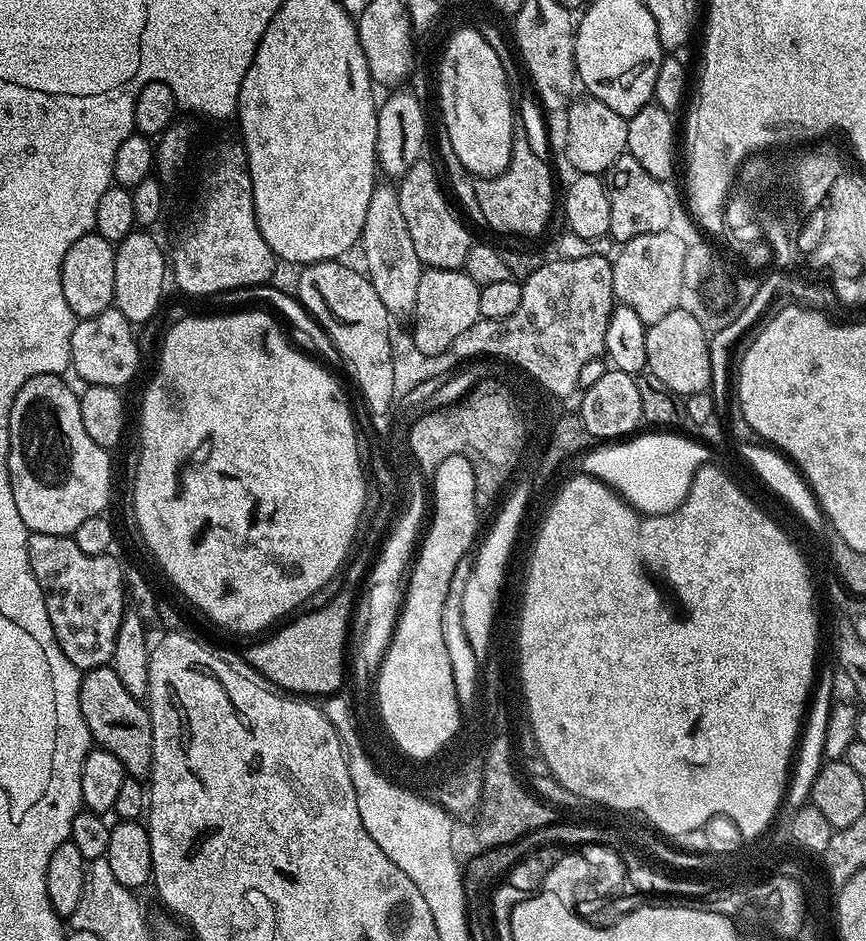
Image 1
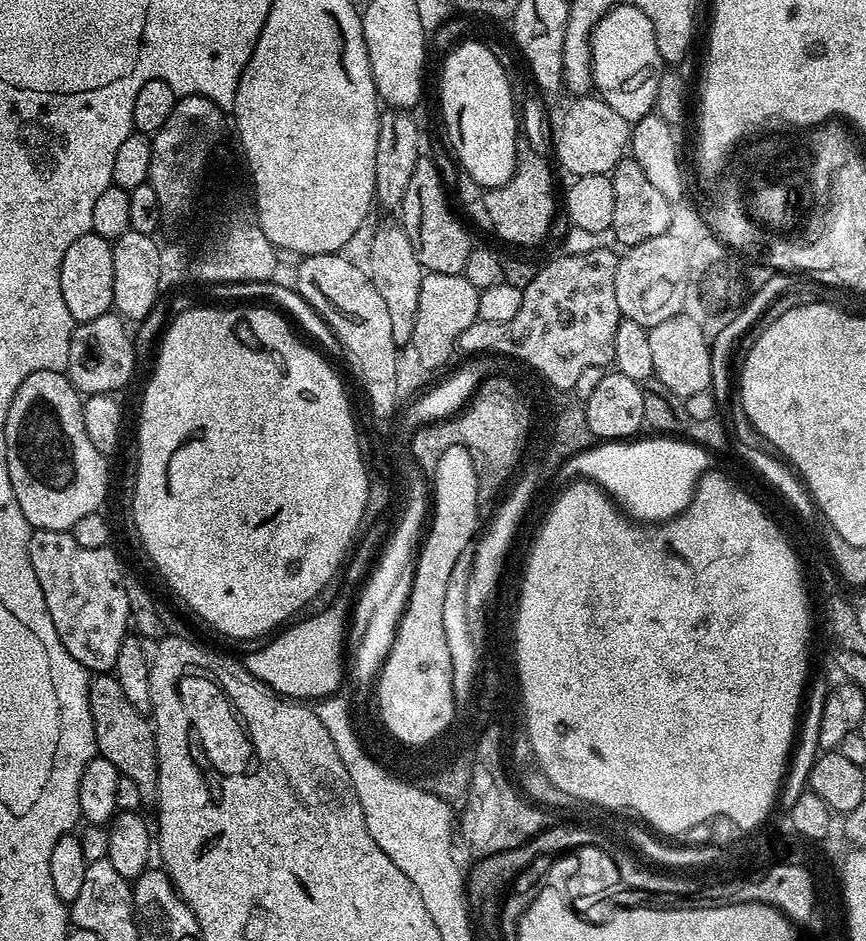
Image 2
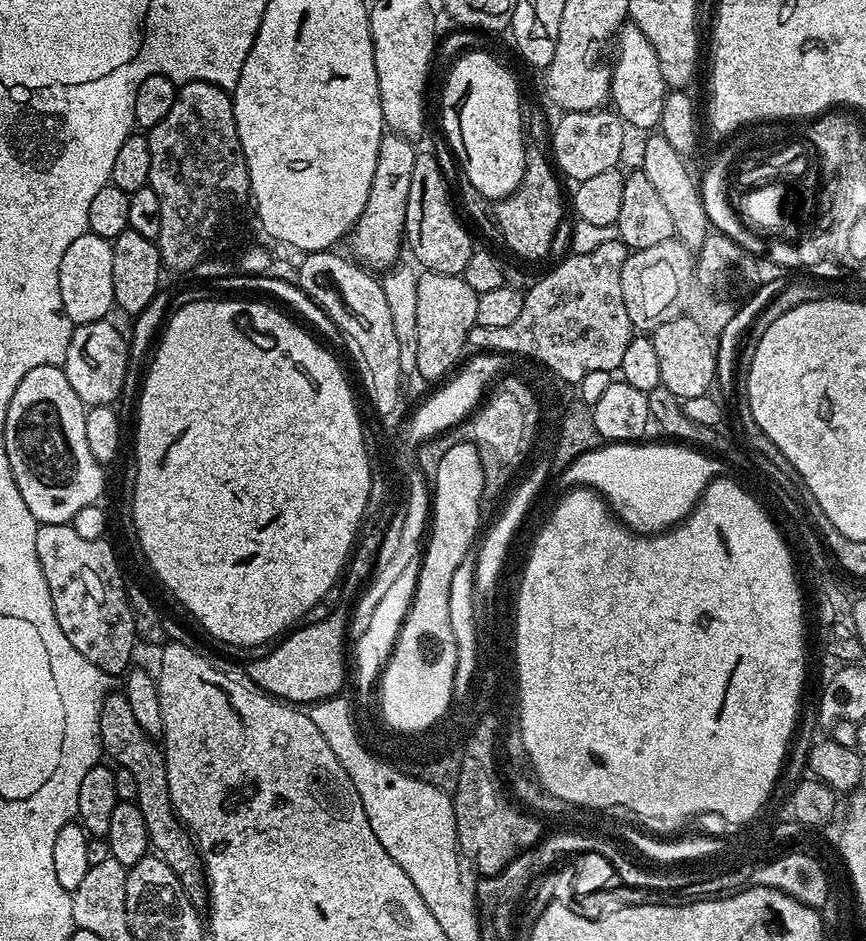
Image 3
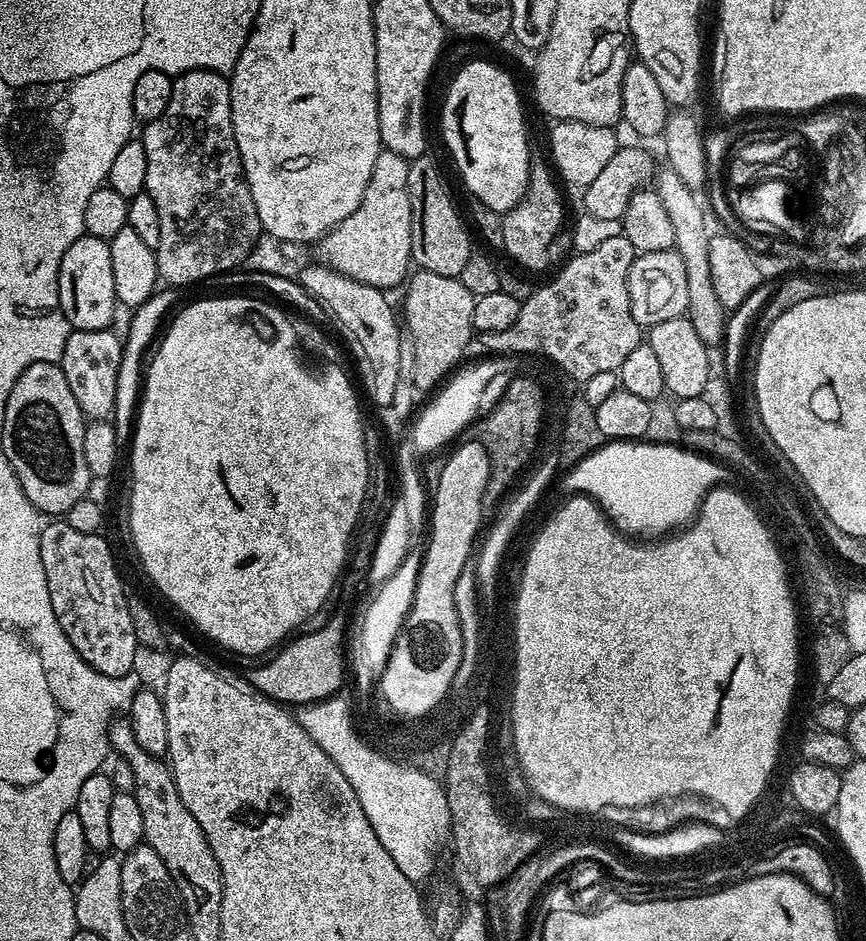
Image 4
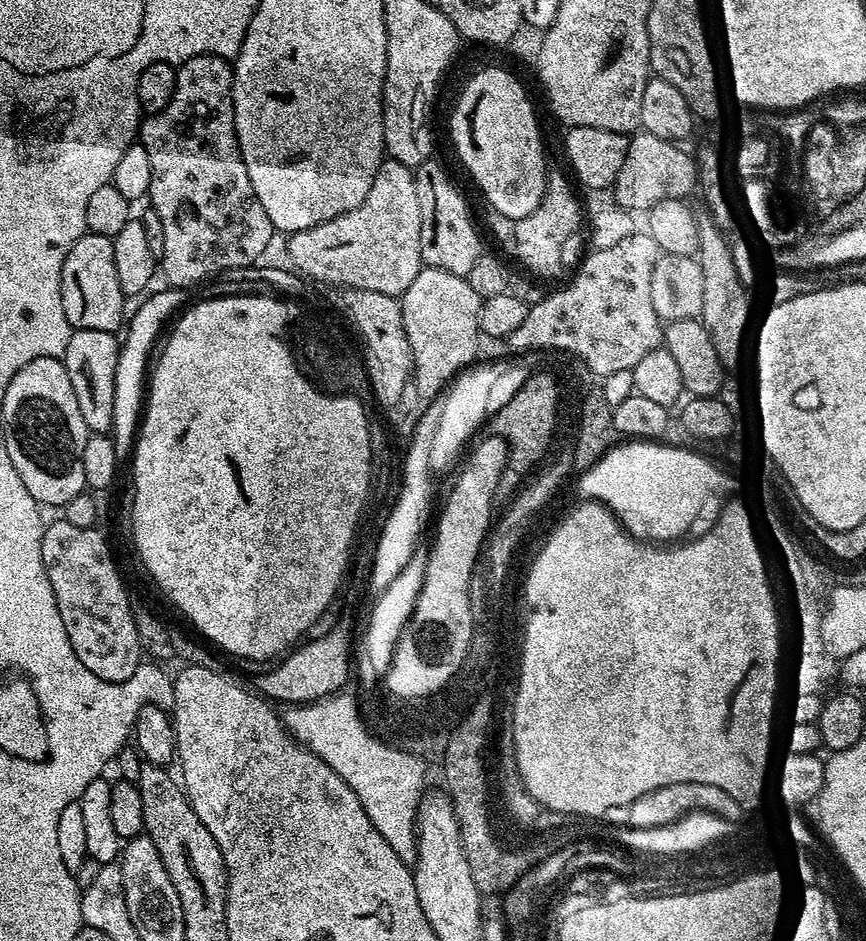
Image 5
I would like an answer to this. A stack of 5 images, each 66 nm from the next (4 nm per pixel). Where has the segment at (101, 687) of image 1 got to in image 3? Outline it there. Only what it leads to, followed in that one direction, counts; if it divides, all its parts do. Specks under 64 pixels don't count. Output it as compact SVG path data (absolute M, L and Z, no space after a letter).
M123 691L109 692L100 711L100 748L108 751L107 759L113 765L130 770L134 783L138 785L138 794L134 803L142 810L142 818L146 818L148 843L153 853L159 854L166 866L174 870L182 890L188 895L197 910L208 903L208 881L204 874L204 860L196 848L187 828L176 818L170 802L170 788L166 782L166 758L163 747L153 737L138 726L134 714L130 711L130 702Z

